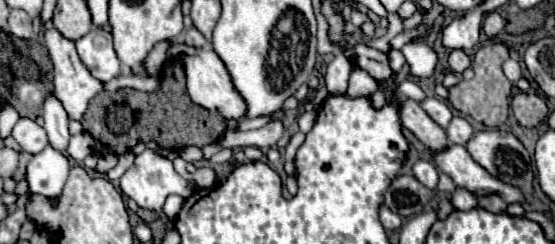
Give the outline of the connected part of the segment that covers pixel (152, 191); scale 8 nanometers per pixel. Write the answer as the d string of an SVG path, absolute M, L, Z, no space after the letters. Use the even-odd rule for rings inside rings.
M144 149L140 155L136 155L136 163L122 175L120 189L122 189L124 195L128 195L130 199L134 199L140 207L160 211L168 195L180 195L180 197L188 199L196 191L196 181L180 177L174 171L172 161L168 161L166 157L156 155L152 149Z

